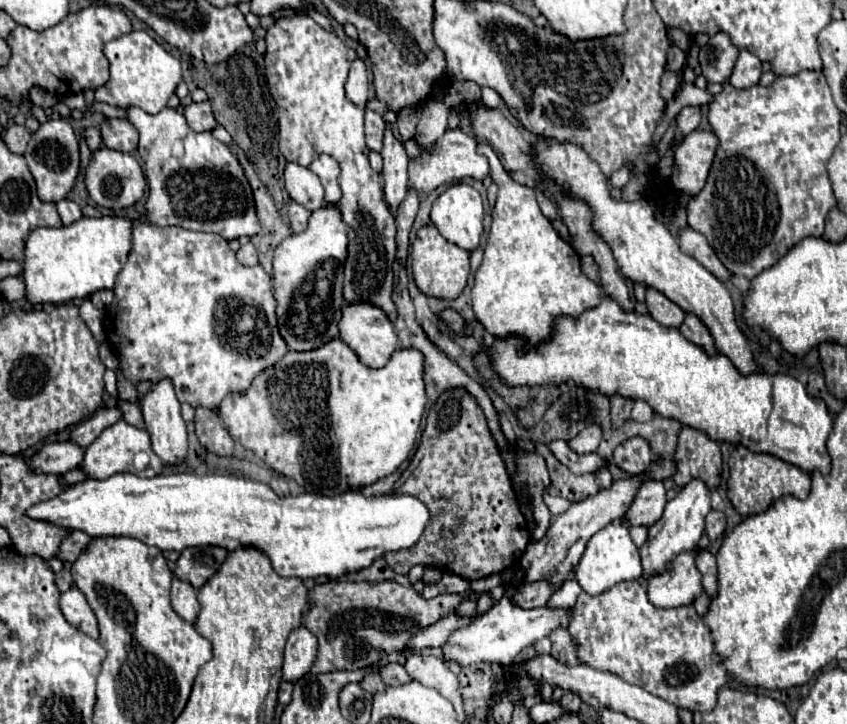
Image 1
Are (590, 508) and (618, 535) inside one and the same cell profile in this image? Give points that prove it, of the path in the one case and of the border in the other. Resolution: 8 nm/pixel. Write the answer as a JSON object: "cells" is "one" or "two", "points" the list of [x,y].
{"cells":"two","points":[[573,577],[575,567],[579,564],[589,539],[597,531],[609,525],[609,523],[622,520]]}

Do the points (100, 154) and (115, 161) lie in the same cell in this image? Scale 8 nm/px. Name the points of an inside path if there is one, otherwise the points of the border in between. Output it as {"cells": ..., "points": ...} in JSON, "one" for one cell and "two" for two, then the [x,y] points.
{"cells":"one","points":[[108,161]]}

